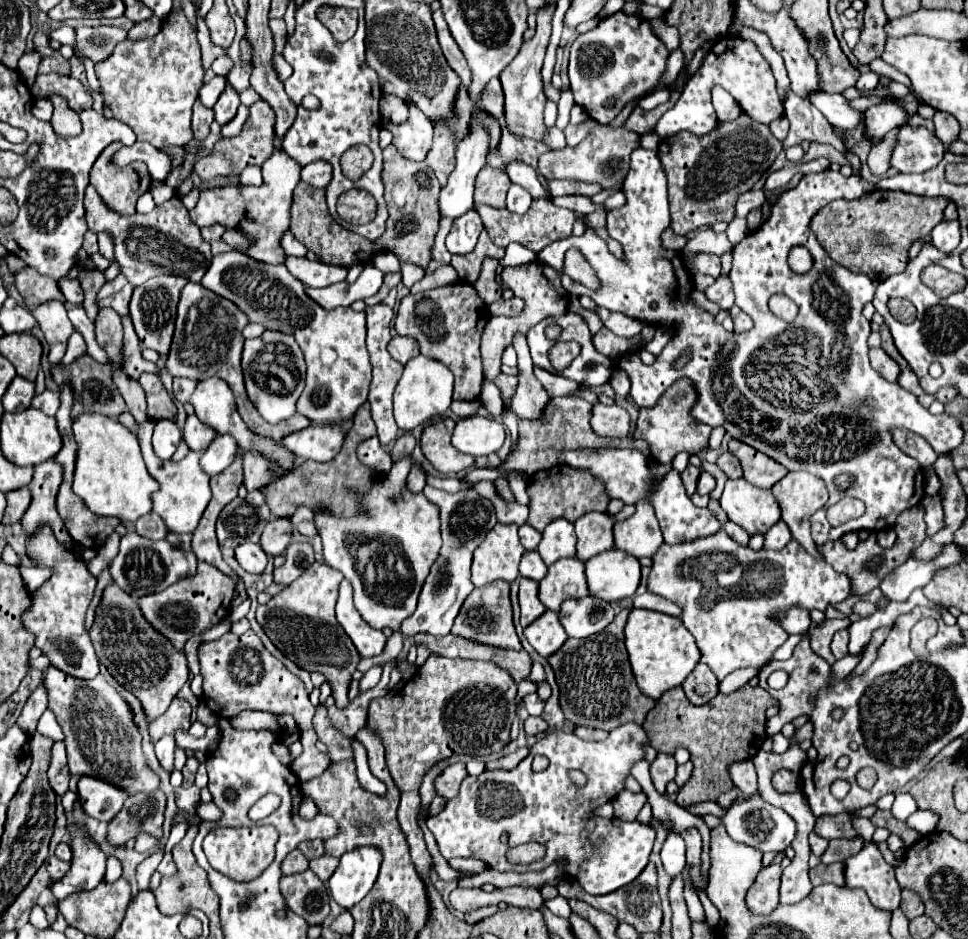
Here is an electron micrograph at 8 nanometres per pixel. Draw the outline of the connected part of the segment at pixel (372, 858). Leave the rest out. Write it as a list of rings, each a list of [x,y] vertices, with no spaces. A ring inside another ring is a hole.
[[[361,846],[341,856],[335,874],[329,880],[329,892],[343,908],[351,908],[373,888],[383,854],[377,846]]]

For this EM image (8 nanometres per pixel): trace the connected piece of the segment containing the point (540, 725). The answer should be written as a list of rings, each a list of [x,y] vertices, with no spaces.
[[[529,716],[525,722],[523,722],[523,728],[529,736],[535,736],[535,734],[541,734],[547,730],[547,722],[543,718],[535,718],[535,716]]]

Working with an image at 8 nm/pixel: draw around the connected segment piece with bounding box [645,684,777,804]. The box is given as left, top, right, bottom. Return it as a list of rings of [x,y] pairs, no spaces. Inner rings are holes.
[[[741,686],[731,694],[717,694],[709,704],[693,706],[681,688],[673,688],[663,694],[663,698],[655,704],[655,708],[645,718],[645,732],[655,744],[657,752],[675,754],[677,748],[687,748],[691,752],[691,762],[695,764],[693,776],[689,782],[679,790],[677,804],[695,804],[713,800],[731,790],[733,782],[729,778],[727,766],[735,762],[751,759],[763,740],[765,734],[765,710],[775,706],[777,702],[759,686]]]

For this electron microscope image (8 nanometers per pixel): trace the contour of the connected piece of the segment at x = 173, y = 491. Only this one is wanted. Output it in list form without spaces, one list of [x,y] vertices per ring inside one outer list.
[[[148,420],[138,429],[138,440],[141,450],[143,450],[143,458],[147,464],[149,474],[159,482],[159,490],[151,496],[153,502],[153,512],[157,512],[167,528],[171,532],[179,532],[179,534],[187,534],[193,532],[199,524],[199,518],[203,514],[203,510],[207,508],[209,500],[211,500],[211,490],[209,490],[209,476],[203,474],[201,466],[199,466],[199,458],[203,452],[189,452],[181,462],[171,462],[171,460],[161,460],[155,456],[153,448],[151,448],[151,439],[155,421]]]

